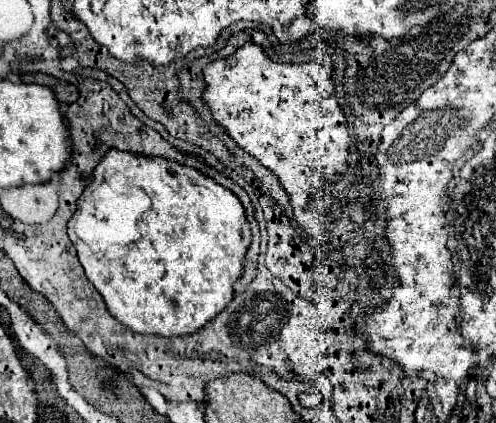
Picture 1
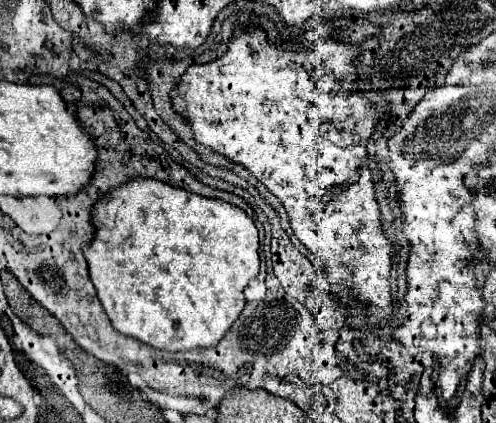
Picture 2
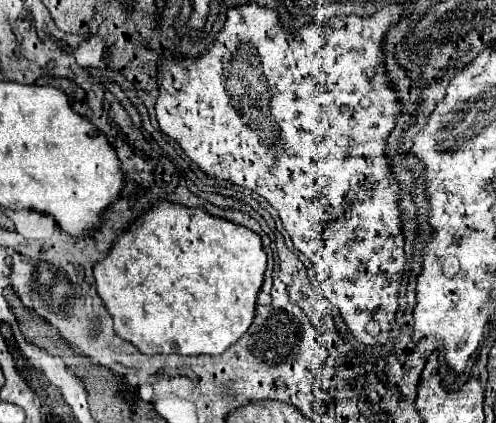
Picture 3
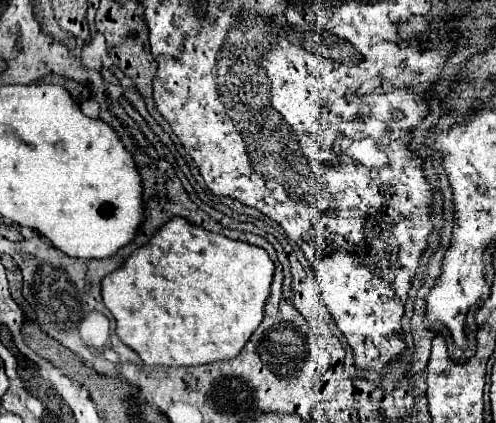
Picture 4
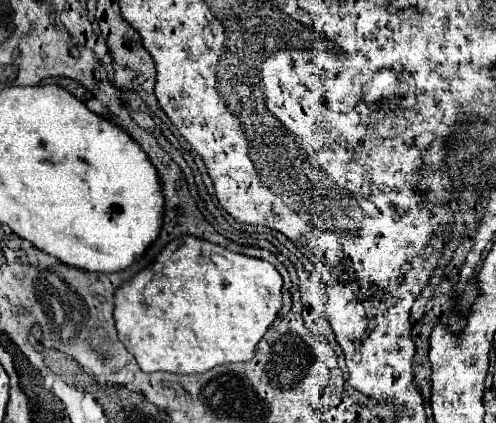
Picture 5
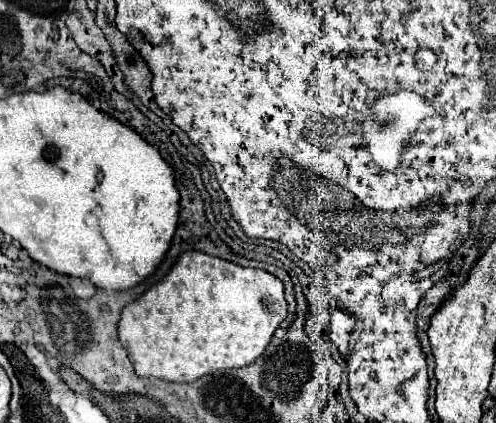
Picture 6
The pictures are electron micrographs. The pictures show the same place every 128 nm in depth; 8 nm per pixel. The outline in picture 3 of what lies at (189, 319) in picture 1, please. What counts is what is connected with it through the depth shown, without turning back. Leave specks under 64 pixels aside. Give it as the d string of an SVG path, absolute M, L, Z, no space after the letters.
M156 204L136 226L118 238L108 258L96 264L94 278L98 294L114 320L114 332L132 342L142 354L212 356L226 352L254 322L266 260L262 238L256 232L210 216L204 210L180 208L180 204Z

